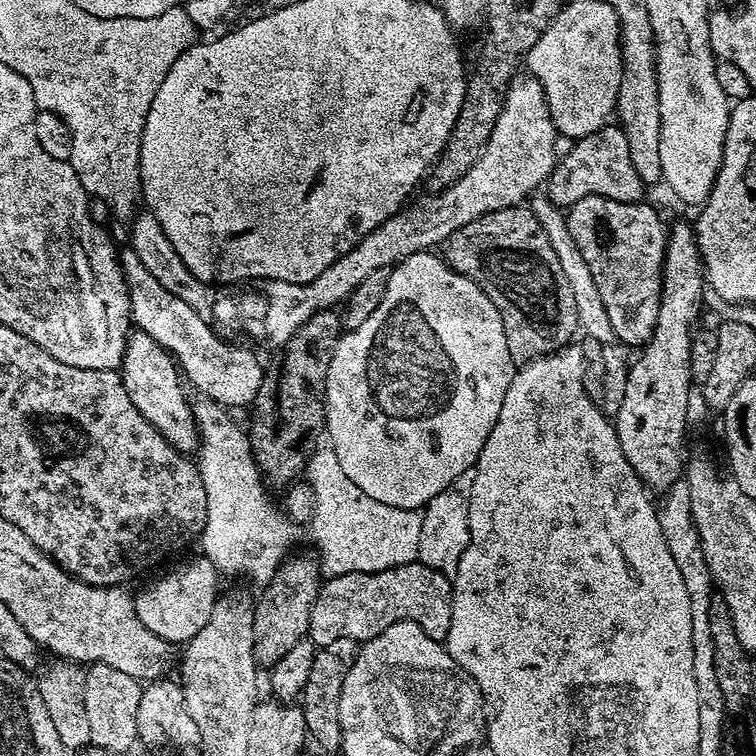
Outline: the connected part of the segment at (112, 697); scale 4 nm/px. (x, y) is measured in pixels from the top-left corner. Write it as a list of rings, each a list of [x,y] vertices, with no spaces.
[[[94,664],[85,671],[85,686],[91,743],[106,750],[114,750],[117,754],[124,754],[138,740],[141,681],[135,680],[130,674],[124,674],[122,670],[116,670],[114,666]]]

